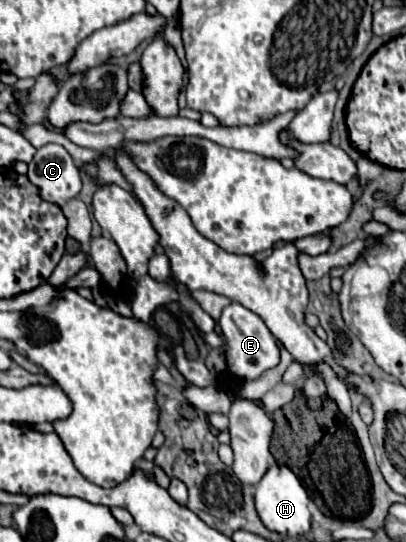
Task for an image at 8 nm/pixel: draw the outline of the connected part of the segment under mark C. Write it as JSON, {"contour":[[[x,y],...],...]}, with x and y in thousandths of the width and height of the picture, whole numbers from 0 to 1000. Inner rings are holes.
{"contour":[[[118,264],[99,271],[69,308],[69,330],[123,375],[158,378],[202,349],[197,315],[187,312],[187,301],[153,268]]]}

